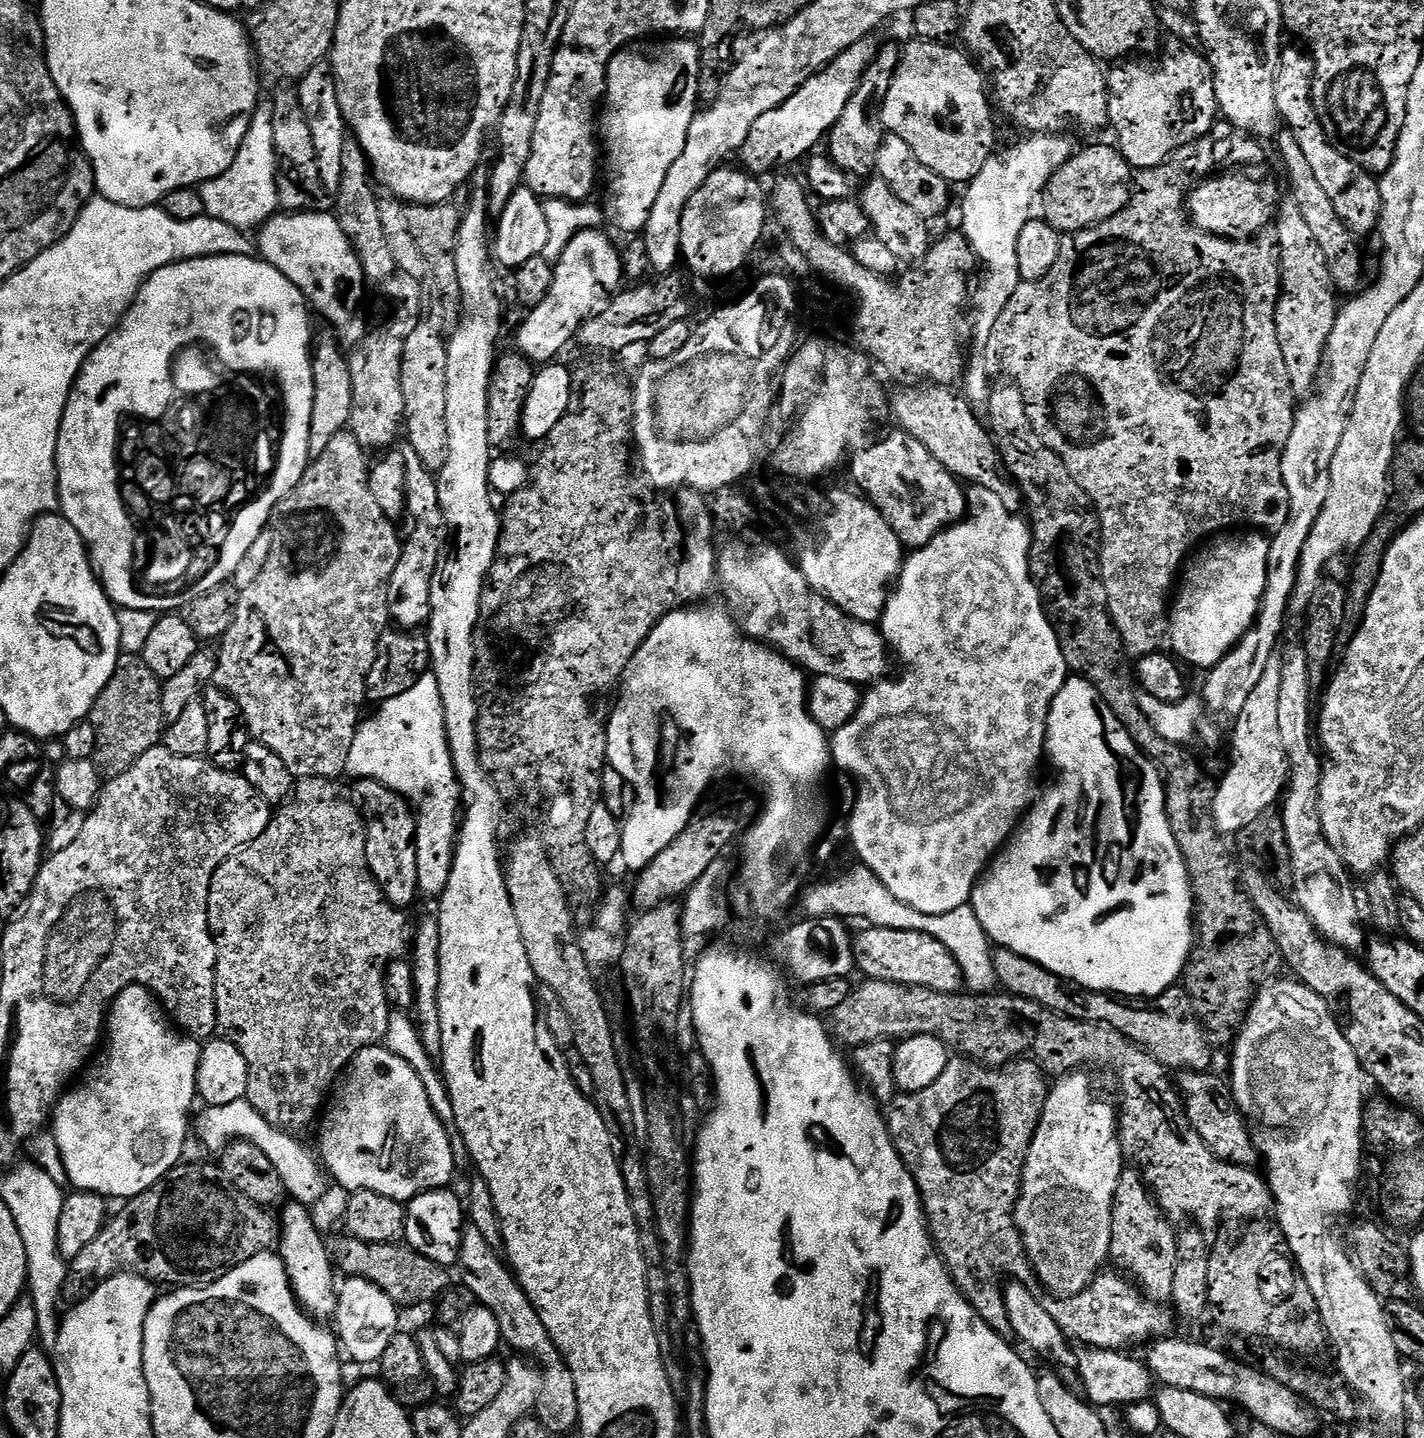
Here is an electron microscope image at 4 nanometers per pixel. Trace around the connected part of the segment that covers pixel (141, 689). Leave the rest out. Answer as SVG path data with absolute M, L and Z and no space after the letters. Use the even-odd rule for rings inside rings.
M121 655L110 682L98 694L90 713L96 739L95 762L101 777L122 775L146 750L161 743L166 727L162 710L162 682L139 655Z

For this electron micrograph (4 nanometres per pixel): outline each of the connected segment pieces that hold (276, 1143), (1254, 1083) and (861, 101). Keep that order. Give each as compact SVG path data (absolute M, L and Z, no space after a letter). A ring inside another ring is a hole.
M246 1098L238 1102L230 1102L227 1106L205 1107L203 1111L197 1122L195 1119L194 1132L195 1135L197 1132L201 1142L208 1149L214 1151L214 1154L222 1152L233 1140L250 1141L252 1145L258 1146L274 1164L279 1177L282 1178L285 1191L293 1201L314 1206L314 1203L325 1194L328 1178L313 1151L311 1154L310 1151L306 1150L292 1137L295 1135L269 1123Z
M1276 978L1263 985L1256 993L1248 1012L1244 1015L1244 1023L1240 1025L1235 1037L1236 1045L1232 1048L1232 1080L1230 1076L1230 1087L1232 1089L1232 1099L1236 1101L1240 1108L1240 1113L1250 1125L1252 1133L1252 1145L1255 1146L1259 1159L1264 1160L1268 1167L1266 1179L1268 1188L1272 1192L1274 1201L1274 1216L1277 1216L1278 1227L1284 1232L1285 1238L1289 1242L1292 1251L1292 1260L1299 1275L1302 1277L1302 1284L1316 1300L1316 1305L1320 1309L1321 1320L1330 1341L1331 1351L1336 1354L1336 1364L1340 1367L1339 1375L1345 1384L1352 1389L1363 1403L1368 1403L1378 1415L1384 1420L1400 1420L1404 1416L1404 1407L1408 1404L1408 1388L1404 1385L1404 1368L1402 1357L1398 1349L1394 1346L1394 1341L1390 1334L1388 1325L1388 1313L1382 1303L1379 1294L1366 1282L1364 1275L1356 1267L1349 1249L1344 1248L1336 1241L1336 1219L1344 1216L1356 1204L1356 1183L1360 1180L1360 1163L1364 1160L1366 1153L1366 1133L1364 1131L1364 1110L1366 1107L1366 1095L1364 1096L1364 1080L1366 1073L1364 1067L1358 1062L1358 1054L1350 1046L1348 1037L1342 1024L1336 1021L1336 1016L1331 1012L1329 1001L1320 996L1314 990L1310 990L1305 984L1301 984L1295 978Z
M888 42L879 45L870 66L863 72L863 78L860 79L858 89L847 102L845 110L842 110L841 117L838 118L838 122L835 123L826 138L826 145L828 144L826 150L829 159L844 172L855 177L864 176L863 178L868 178L875 173L876 152L880 148L882 136L879 131L877 131L878 133L875 132L871 122L876 107L883 103L886 94L889 92L889 84L896 72L901 51L899 43Z

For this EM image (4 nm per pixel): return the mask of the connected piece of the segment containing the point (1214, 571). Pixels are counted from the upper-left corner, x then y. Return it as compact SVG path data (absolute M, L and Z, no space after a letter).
M1240 534L1229 535L1232 536L1229 540L1217 539L1215 541L1217 544L1213 548L1205 547L1203 549L1205 552L1196 561L1193 559L1187 565L1187 568L1189 567L1188 573L1186 573L1186 568L1179 581L1178 591L1175 593L1174 603L1170 608L1170 648L1172 644L1171 651L1185 665L1193 664L1194 667L1203 668L1203 670L1215 667L1250 631L1260 612L1260 603L1263 602L1263 594L1266 590L1266 574L1268 573L1268 559L1270 558L1272 541L1264 534L1236 535Z

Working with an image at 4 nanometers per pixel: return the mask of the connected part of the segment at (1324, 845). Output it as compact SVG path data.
M1297 646L1288 657L1283 657L1282 660L1282 691L1280 693L1280 701L1278 702L1278 731L1282 737L1282 750L1286 750L1286 758L1288 759L1288 783L1286 785L1286 791L1282 797L1282 815L1284 817L1284 829L1286 830L1286 842L1290 846L1290 858L1292 859L1292 870L1290 873L1290 879L1292 879L1292 888L1296 891L1294 895L1295 903L1300 905L1304 913L1311 918L1314 922L1317 930L1323 934L1324 939L1335 944L1336 947L1345 949L1353 954L1359 953L1365 947L1366 935L1364 936L1364 928L1360 925L1360 906L1362 910L1362 904L1359 900L1356 901L1356 892L1352 889L1353 877L1350 875L1349 865L1344 863L1344 857L1341 856L1338 850L1334 850L1334 846L1330 846L1327 836L1324 834L1322 828L1322 818L1320 817L1320 777L1322 775L1322 767L1320 768L1320 760L1322 764L1322 756L1318 751L1317 745L1314 743L1314 708L1312 712L1312 695L1314 695L1314 689L1310 682L1310 670L1308 669L1308 658L1304 653L1303 647Z

